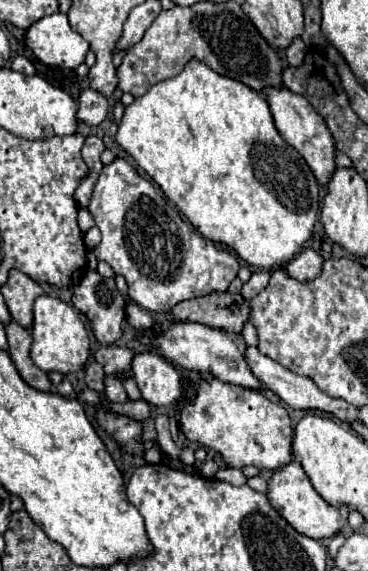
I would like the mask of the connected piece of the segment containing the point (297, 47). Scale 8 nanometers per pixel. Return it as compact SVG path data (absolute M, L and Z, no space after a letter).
M297 36L297 38L287 46L285 54L287 54L289 64L301 64L301 62L303 62L303 56L305 56L305 44L303 44L303 40Z

